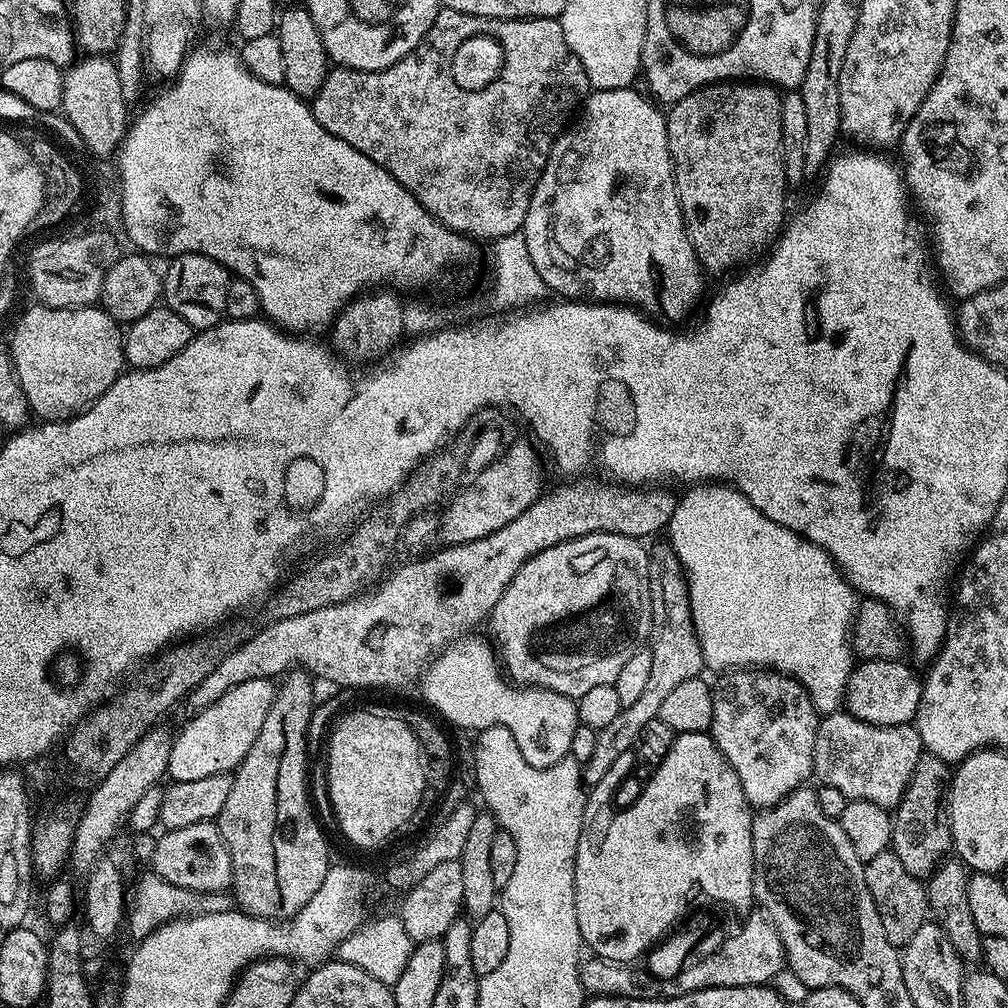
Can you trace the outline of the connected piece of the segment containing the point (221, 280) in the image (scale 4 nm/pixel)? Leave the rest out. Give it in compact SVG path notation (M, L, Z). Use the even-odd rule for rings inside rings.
M183 252L181 256L171 257L167 263L168 269L163 269L162 272L162 300L167 308L174 310L174 314L186 318L186 322L190 322L194 330L213 328L221 323L226 316L226 290L230 279L228 269L201 252Z

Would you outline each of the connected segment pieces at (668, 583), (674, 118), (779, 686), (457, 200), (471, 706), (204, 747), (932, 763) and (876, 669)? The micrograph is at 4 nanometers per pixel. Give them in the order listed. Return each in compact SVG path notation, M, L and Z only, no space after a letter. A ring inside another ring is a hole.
M671 547L651 549L648 577L650 578L650 614L652 615L650 678L646 687L642 689L642 694L638 694L634 702L623 705L618 718L614 718L610 726L597 731L594 754L590 754L590 758L582 768L585 785L588 786L602 782L602 778L606 778L606 770L610 770L610 766L614 766L618 758L629 755L628 747L631 744L633 747L645 729L651 725L648 723L659 717L663 700L681 682L697 679L703 673L700 671L705 671L706 668L700 639L692 621L688 577L684 575L684 568Z
M717 82L705 84L703 88L695 88L689 96L676 101L675 104L667 109L668 145L672 155L672 169L676 175L676 193L680 199L680 208L684 212L684 226L688 229L688 236L692 240L697 258L699 258L701 265L709 273L711 273L710 271L724 272L727 268L737 267L736 269L739 269L741 266L755 261L757 257L767 253L770 246L776 243L776 238L780 235L786 223L784 195L790 191L790 185L786 178L786 170L784 169L780 97L781 93L773 85L763 82Z
M732 670L720 685L715 685L714 718L710 735L718 750L738 774L744 796L753 809L771 808L795 788L805 787L813 775L814 742L821 717L810 694L798 681L779 670Z
M441 7L428 32L410 50L410 54L406 54L401 60L391 64L389 68L383 68L377 72L359 72L353 68L333 67L322 82L322 86L316 91L315 96L311 97L310 107L314 118L318 118L322 127L330 134L342 138L342 142L354 146L354 150L366 154L366 158L378 162L378 166L382 166L382 170L386 170L399 184L406 186L406 190L410 190L410 194L414 194L416 201L430 215L443 222L447 228L452 228L455 232L463 232L469 238L481 236L482 239L488 240L487 242L494 242L499 236L514 234L523 229L524 219L532 201L532 192L544 172L552 144L557 136L564 131L569 121L573 119L577 109L583 105L589 91L590 85L586 70L580 59L572 53L571 46L566 42L559 19L489 20L487 16L475 16ZM472 44L476 48L488 48L490 46L500 48L500 56L476 56L472 60L474 67L484 67L486 71L492 72L493 80L489 84L482 85L481 88L471 88L470 85L464 84L464 80L468 80L472 76L472 64L468 61L468 55L472 52Z
M465 634L453 640L425 668L422 677L425 698L460 728L479 730L488 727L490 718L502 718L504 727L514 734L522 756L539 768L548 768L555 760L571 753L574 730L580 724L576 700L553 688L509 682L495 647L487 639L472 635L476 634Z
M271 679L250 680L226 690L208 708L195 713L189 719L192 721L181 730L180 737L177 735L172 741L167 775L173 781L191 782L219 772L231 773L239 768L262 728L262 718L270 708L273 695Z
M931 754L921 755L904 796L894 809L890 848L898 854L902 866L906 866L910 874L921 878L931 876L932 871L953 851L948 809L953 775L953 769L942 758Z
M861 659L853 667L848 679L848 689L844 692L844 704L847 712L874 726L912 724L916 718L924 685L921 673L911 672L904 663L903 659Z

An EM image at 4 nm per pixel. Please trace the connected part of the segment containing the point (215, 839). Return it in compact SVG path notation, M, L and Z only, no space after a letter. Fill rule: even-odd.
M204 820L181 828L169 828L161 833L156 836L154 854L150 861L153 873L174 886L195 892L223 892L231 889L230 854L215 823Z

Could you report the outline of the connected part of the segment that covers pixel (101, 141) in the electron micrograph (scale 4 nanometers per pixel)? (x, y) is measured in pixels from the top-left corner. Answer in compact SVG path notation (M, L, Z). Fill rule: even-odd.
M88 54L83 58L67 65L64 72L62 115L77 131L83 147L91 155L106 153L109 149L116 152L130 127L130 104L122 94L122 82L118 82L115 59L108 54Z

